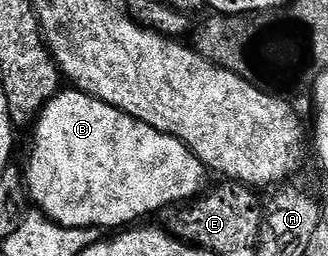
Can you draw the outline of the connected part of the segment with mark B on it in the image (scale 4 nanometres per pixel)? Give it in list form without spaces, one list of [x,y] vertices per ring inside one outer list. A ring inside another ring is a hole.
[[[67,89],[60,90],[59,94],[50,99],[42,111],[40,111],[38,119],[36,119],[33,124],[35,140],[31,143],[31,156],[27,159],[27,167],[25,166],[25,182],[30,202],[34,204],[46,218],[50,219],[57,226],[63,227],[88,227],[98,229],[119,227],[115,229],[123,229],[128,225],[138,224],[140,221],[143,221],[138,221],[138,219],[143,219],[146,215],[153,214],[154,211],[156,214],[162,212],[163,208],[171,207],[175,203],[188,202],[196,198],[196,196],[204,190],[203,182],[209,178],[209,172],[207,168],[204,167],[203,162],[201,162],[180,139],[175,139],[172,135],[161,133],[157,129],[153,129],[149,125],[145,125],[141,121],[129,117],[121,109],[117,109],[105,101],[96,99],[94,95],[87,95],[84,91],[78,89],[70,90],[71,91],[67,91]]]

